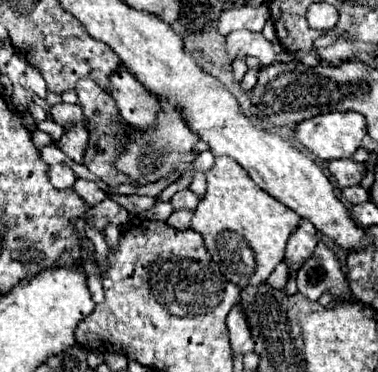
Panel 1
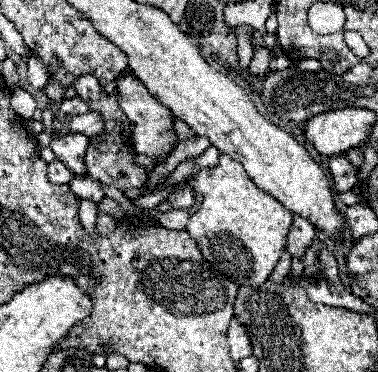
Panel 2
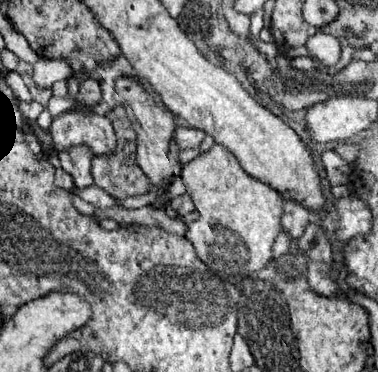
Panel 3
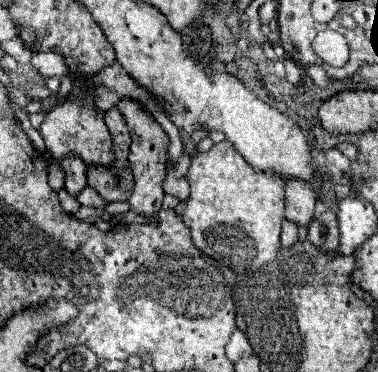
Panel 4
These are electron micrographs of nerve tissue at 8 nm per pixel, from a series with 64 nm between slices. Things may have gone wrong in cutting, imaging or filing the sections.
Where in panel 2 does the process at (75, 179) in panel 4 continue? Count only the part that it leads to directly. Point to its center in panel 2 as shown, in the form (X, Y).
(71, 149)

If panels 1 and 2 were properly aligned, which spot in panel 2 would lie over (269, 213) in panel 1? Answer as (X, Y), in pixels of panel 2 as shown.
(269, 217)

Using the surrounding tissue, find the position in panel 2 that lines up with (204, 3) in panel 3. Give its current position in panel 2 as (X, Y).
(208, 10)

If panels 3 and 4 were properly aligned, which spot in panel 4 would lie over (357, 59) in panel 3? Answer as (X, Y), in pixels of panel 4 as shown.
(364, 58)

